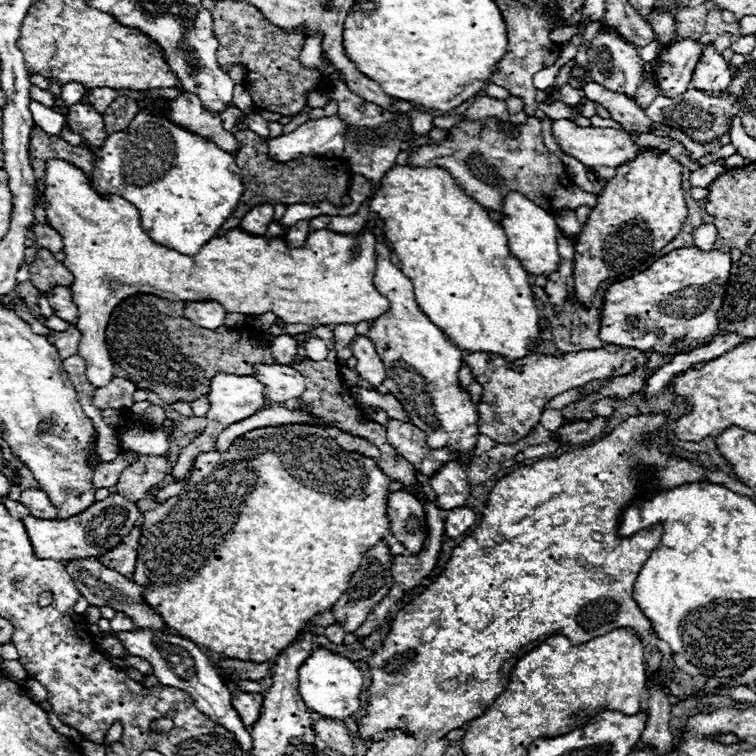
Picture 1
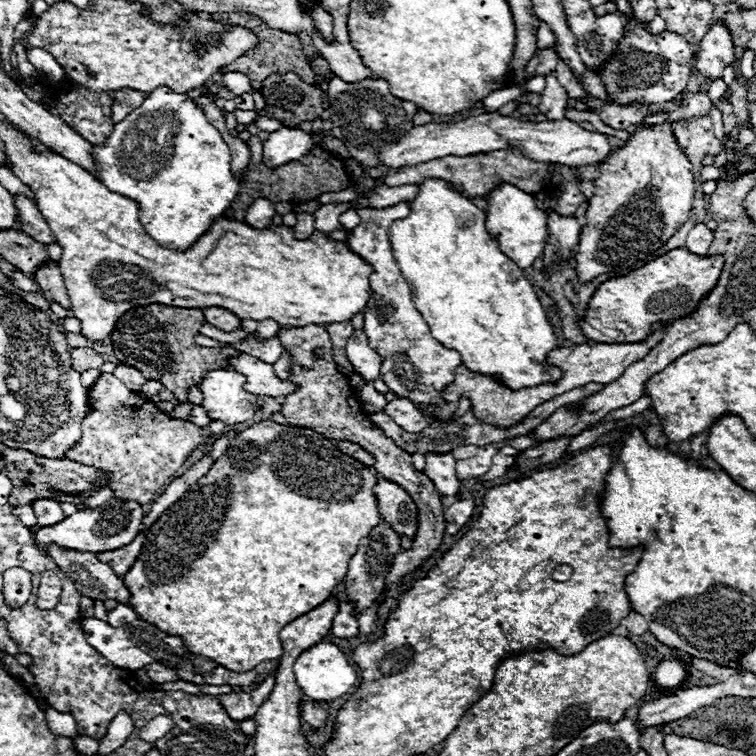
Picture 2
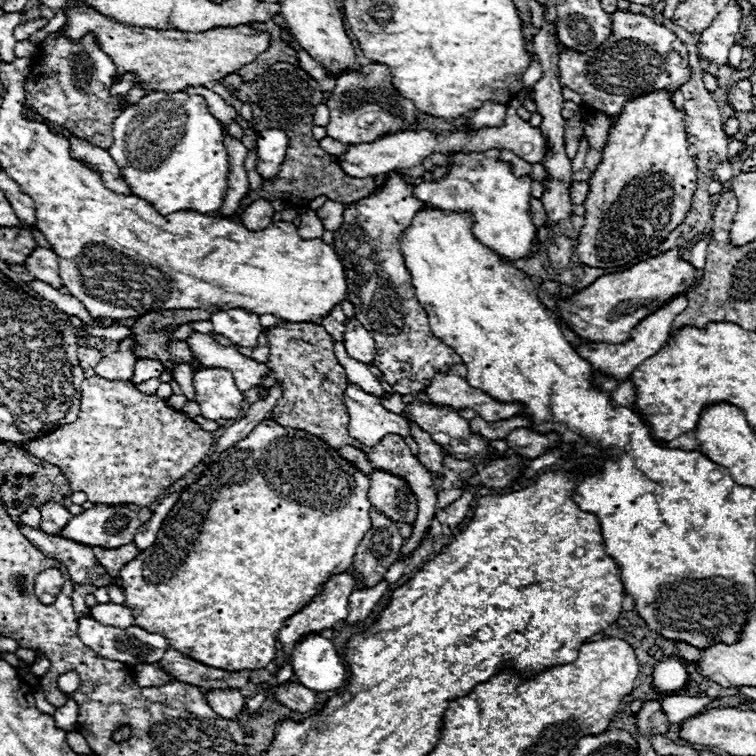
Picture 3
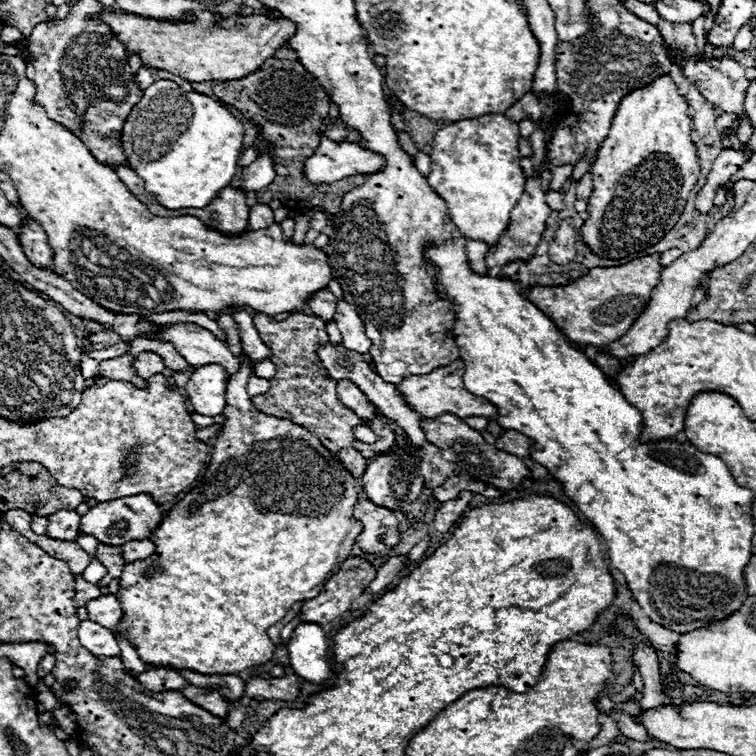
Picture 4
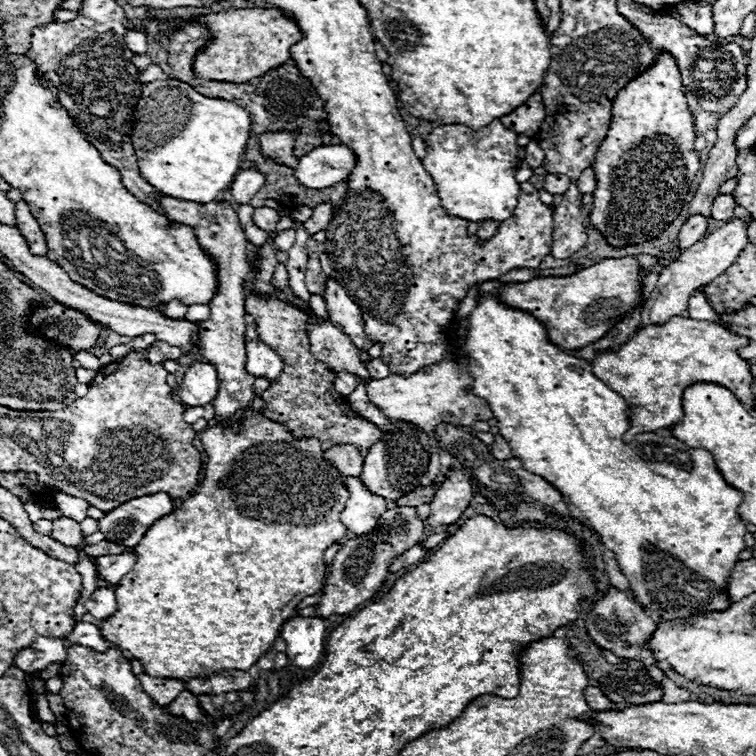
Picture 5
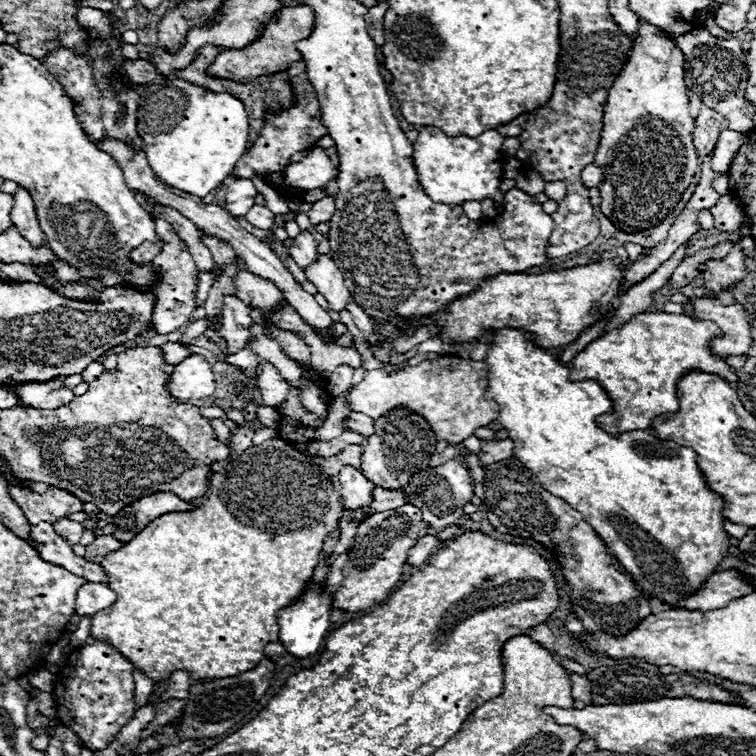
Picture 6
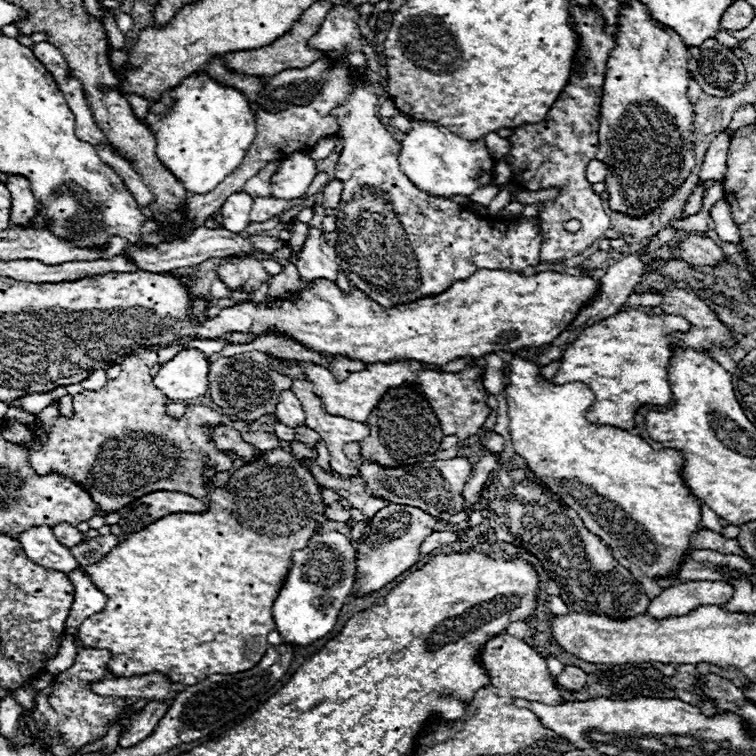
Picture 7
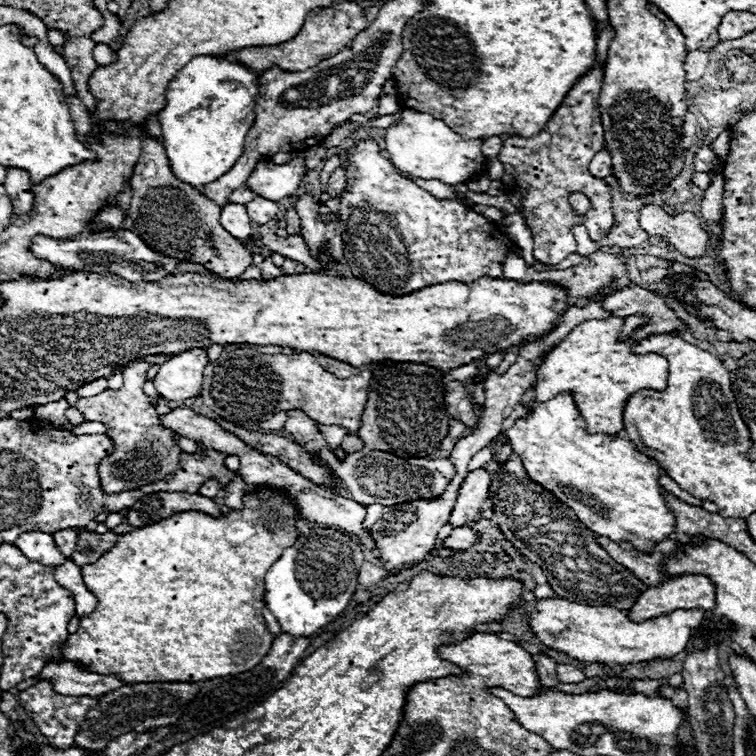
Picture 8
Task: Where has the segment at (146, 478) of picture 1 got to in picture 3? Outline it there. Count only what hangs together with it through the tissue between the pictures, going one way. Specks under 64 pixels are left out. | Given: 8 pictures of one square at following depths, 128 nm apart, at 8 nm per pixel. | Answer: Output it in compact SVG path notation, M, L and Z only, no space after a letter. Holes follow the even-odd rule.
M92 376L90 380L82 382L82 402L76 422L62 424L60 428L18 446L30 456L48 460L50 464L58 466L66 474L72 492L86 492L88 500L94 504L128 502L150 506L154 500L164 496L164 490L172 488L178 480L186 478L194 466L204 462L212 450L212 444L212 432L202 430L192 418L170 408L168 398L160 398L156 394L146 396L132 384L118 380L110 382L100 376Z

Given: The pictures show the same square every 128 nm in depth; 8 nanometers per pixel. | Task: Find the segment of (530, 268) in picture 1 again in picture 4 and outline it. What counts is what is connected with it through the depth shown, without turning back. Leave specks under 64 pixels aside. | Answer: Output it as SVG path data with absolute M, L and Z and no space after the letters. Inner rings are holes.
M502 114L460 120L434 134L428 184L444 198L450 218L464 238L484 240L492 246L506 230L510 212L518 204L526 184L520 168L518 140L518 124Z

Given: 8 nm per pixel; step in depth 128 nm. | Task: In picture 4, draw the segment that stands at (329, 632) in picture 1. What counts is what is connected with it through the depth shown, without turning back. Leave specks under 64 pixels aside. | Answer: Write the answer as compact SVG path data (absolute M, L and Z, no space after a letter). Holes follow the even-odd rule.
M392 556L392 558L388 558L380 566L376 580L372 580L372 584L368 586L368 592L374 594L374 592L380 592L382 588L386 588L392 582L392 576L396 576L406 564L408 564L408 558L406 556Z

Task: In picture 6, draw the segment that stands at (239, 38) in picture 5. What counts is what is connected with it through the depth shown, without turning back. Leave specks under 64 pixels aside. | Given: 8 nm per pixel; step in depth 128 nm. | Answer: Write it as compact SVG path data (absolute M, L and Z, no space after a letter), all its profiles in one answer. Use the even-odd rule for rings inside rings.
M310 6L284 8L284 12L278 14L278 22L270 22L260 40L240 50L220 52L220 56L216 56L216 60L210 64L208 72L212 72L214 76L236 80L236 82L252 82L258 76L288 70L294 62L302 60L302 54L296 52L296 42L308 38L312 28L314 28L314 10Z

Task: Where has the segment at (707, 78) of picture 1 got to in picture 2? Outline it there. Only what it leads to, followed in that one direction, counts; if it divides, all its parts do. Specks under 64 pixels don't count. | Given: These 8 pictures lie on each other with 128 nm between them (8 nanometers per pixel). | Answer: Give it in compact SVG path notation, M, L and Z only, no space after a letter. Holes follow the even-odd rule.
M718 20L710 26L706 36L700 40L700 50L696 54L696 68L706 78L720 78L724 68L732 64L734 58L734 42L728 26Z

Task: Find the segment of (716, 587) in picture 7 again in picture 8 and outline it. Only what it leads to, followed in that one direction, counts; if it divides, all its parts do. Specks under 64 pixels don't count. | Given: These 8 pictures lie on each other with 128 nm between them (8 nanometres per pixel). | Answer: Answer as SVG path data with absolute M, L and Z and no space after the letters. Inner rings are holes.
M680 574L660 586L646 588L636 598L636 604L630 610L626 610L626 616L632 622L640 622L674 610L696 608L714 608L714 584L700 574Z

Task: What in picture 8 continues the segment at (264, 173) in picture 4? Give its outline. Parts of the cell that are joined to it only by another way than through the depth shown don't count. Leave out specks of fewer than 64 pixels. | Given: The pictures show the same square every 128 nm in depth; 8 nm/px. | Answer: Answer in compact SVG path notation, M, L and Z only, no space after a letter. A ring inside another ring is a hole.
M226 204L222 208L220 224L236 240L250 240L250 238L254 238L252 220L250 220L244 204Z

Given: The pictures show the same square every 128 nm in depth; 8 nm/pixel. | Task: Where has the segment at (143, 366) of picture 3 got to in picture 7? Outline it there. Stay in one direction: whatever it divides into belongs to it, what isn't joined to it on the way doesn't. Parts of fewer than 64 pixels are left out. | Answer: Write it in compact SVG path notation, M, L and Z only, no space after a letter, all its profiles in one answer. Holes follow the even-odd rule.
M233 290L231 291L231 298L229 299L218 299L218 300L212 300L212 308L210 308L210 316L214 316L222 306L234 306L236 302L238 301L246 301L248 300L251 296L250 293L246 293L242 290Z

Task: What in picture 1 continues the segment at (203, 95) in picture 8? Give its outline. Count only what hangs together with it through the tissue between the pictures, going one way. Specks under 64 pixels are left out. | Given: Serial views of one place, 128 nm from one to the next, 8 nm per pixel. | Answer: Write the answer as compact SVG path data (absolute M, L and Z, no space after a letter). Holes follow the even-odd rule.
M30 102L30 112L34 116L34 122L36 126L40 126L46 134L52 134L52 136L62 136L64 140L68 140L68 144L72 146L84 146L84 140L80 140L80 136L76 132L70 130L66 118L60 114L60 112L54 112L38 102ZM152 110L138 112L126 130L110 134L104 146L92 148L92 152L96 156L94 186L134 204L142 216L144 232L180 254L196 254L214 238L244 192L242 174L232 154Z

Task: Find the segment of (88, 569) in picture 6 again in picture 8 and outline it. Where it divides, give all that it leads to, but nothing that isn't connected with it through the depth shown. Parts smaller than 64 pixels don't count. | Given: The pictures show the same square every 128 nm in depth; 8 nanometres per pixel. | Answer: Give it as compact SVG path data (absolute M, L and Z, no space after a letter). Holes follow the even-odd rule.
M24 532L14 544L16 544L16 548L20 548L20 552L24 552L24 556L28 556L30 560L36 560L40 564L56 566L56 564L60 564L60 560L66 560L60 554L60 550L56 548L52 536L44 534L44 532Z

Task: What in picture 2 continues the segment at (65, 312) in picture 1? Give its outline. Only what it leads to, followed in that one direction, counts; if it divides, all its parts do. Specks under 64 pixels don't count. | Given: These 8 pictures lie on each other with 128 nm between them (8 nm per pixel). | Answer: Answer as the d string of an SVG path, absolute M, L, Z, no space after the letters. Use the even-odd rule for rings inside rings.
M48 260L48 262L40 264L34 272L34 280L40 284L46 300L58 302L64 308L70 308L70 300L66 296L66 286L64 286L64 278L62 278L58 262Z

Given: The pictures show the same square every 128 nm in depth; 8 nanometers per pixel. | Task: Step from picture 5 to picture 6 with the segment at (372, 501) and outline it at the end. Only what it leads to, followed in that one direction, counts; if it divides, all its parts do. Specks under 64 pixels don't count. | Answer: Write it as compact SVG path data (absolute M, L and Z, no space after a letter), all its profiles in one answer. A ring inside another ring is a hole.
M344 466L336 478L338 478L338 488L346 508L354 510L354 508L370 504L374 484L360 470L352 466Z

